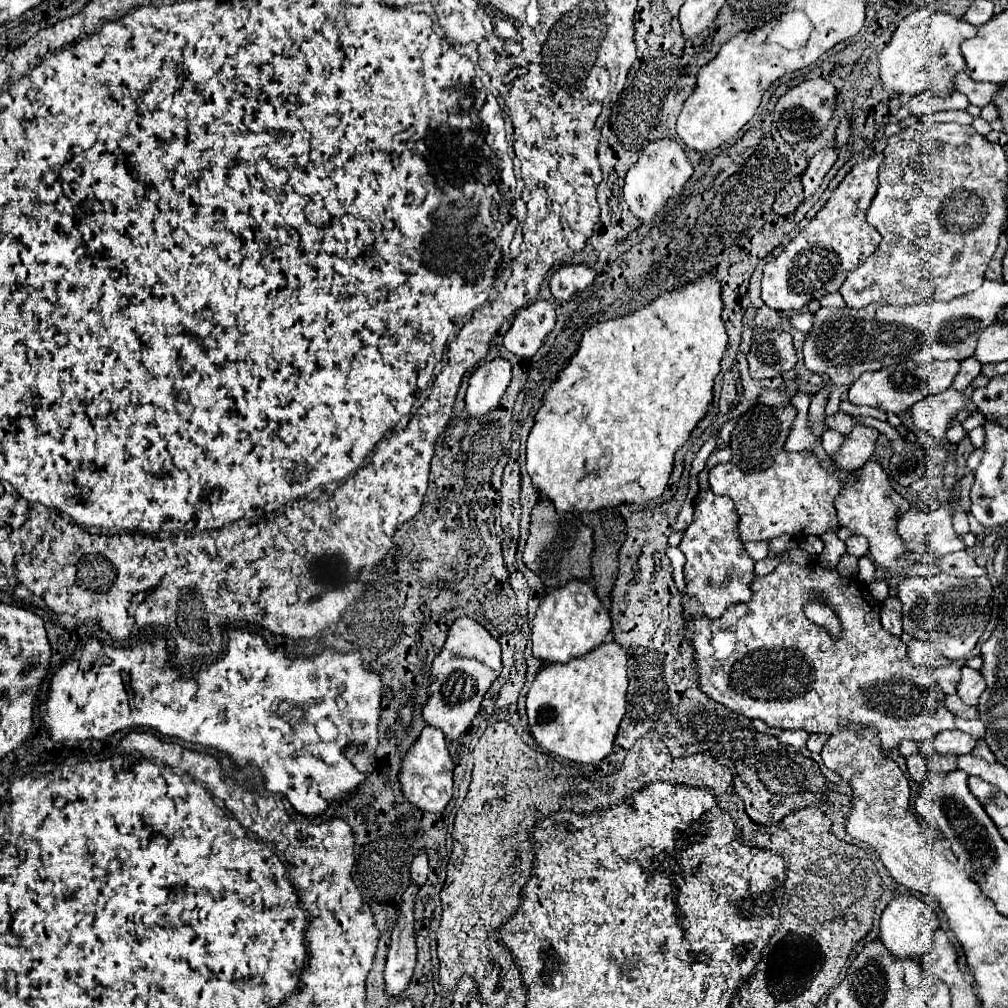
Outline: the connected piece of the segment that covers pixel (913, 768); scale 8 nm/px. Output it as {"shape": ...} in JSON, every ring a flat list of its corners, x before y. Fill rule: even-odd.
{"shape":[[924,755,906,757,906,765,908,765,910,777,912,777,918,785,924,785,926,775,928,775,928,761,926,761,926,757,924,757]]}

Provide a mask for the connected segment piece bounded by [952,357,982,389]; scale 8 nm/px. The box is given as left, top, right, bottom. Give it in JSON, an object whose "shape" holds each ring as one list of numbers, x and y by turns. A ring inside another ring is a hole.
{"shape":[[976,357,960,361,960,371,958,371,958,375,954,377,954,383,952,383,954,389,966,389,972,383,972,379,978,377,980,367,982,367,982,363,976,361]]}

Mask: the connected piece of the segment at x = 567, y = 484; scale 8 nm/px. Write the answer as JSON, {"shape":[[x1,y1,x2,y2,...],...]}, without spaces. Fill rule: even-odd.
{"shape":[[704,277,696,283,688,283,684,287,678,287,670,293,662,293,658,299,654,299,650,305,645,305,642,309,635,311,628,317,618,317,612,321,598,323,596,327,590,327,576,351,576,355,570,359,570,363,560,371,558,379,550,385,544,397,544,405,536,415,536,423,528,435,528,449,526,449,526,469,528,475,538,489,538,493,544,499,550,499,556,507,558,513,586,513,586,511,598,511,604,507,620,507,624,503,648,503,658,499,664,489,668,487,672,469,674,469,674,455,676,451,688,441,690,433,702,421,708,413,708,405,712,401,712,385,714,379,720,371,720,361,726,351,728,335,724,331,722,319,722,299,720,299,720,285,712,277]]}

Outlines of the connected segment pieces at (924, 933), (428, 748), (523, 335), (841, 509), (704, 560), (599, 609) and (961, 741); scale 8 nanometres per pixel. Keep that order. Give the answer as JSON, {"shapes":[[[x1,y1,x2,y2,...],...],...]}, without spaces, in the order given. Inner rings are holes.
{"shapes":[[[898,895,882,911,880,939,890,949,890,953,898,957,912,957,912,959,924,957,932,949,936,929,938,929,936,913,922,899,914,895]],[[424,727,416,743,402,757,398,783,402,787,406,801,410,801,414,807,430,813,440,813,452,799,452,771,454,771,454,763,446,747,444,733,434,727]],[[536,301,516,315,510,331,504,335,504,347,518,359,532,359,552,333,554,325,554,305,550,301]],[[874,459,864,463,864,467,860,469,860,481,856,485,852,485,850,489,842,491,836,501,840,527,846,527,852,533,868,539,870,555,872,555,874,563,884,567,884,571,886,571,884,579,894,589,898,589,898,583,902,579,906,579,906,571,910,567,920,565,918,561,906,559,906,553,910,553,910,549,906,547,906,543,902,541,902,537,896,531,896,525,898,525,902,513,908,513,908,509,910,509,910,503,892,489,888,475,882,471,878,461,874,461]],[[700,491,694,503,694,521,686,529,682,543,678,545,686,557,684,597,700,603,708,619,718,619,730,605,746,603,752,597,752,581,756,577,756,561,744,549,738,533,740,515,736,513,730,497,718,497,712,491]],[[572,581,548,593,532,621,532,655,544,663,568,663,604,643,612,621,606,607,586,581]],[[958,729,954,731,942,731,934,737,934,749,944,755,944,753,950,753,950,755,966,755,974,749,976,741,974,737,970,737,968,733,962,733]]]}

